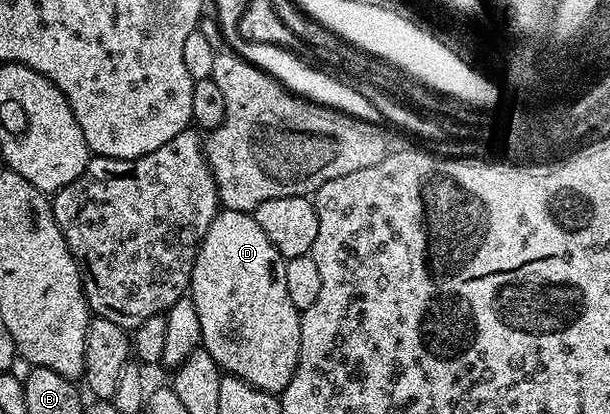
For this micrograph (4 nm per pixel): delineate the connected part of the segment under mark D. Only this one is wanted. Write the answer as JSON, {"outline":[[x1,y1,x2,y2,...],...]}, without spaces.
{"outline":[[222,208,211,227,207,227,207,235,197,249,188,291,195,303,195,311,199,311,202,346,211,359,215,359,217,366,228,376,243,379,256,389,274,395,282,393,287,383,291,383,291,375,295,375,299,361,301,313,287,291,285,262,286,258,275,251,271,239,263,235,263,227,259,227,252,213]]}

